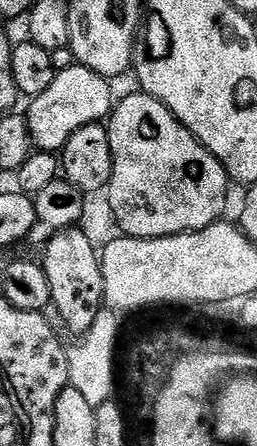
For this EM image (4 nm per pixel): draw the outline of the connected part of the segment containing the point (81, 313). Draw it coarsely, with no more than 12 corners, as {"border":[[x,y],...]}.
{"border":[[80,226],[44,245],[53,304],[82,334],[105,304],[101,252]]}

